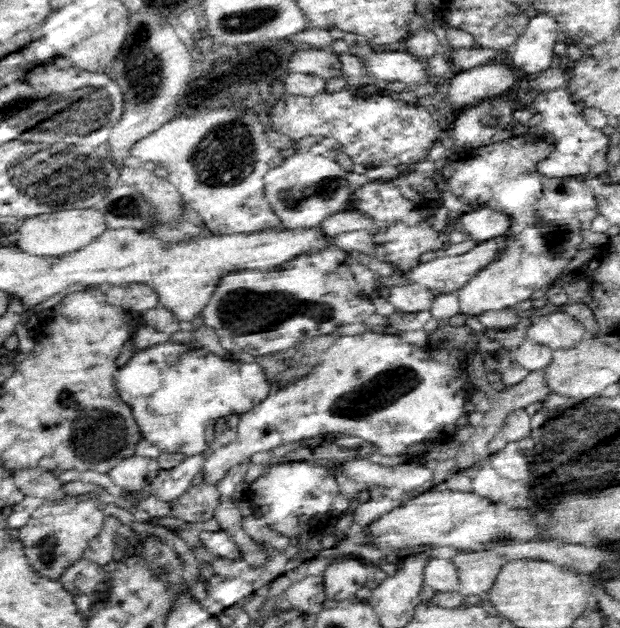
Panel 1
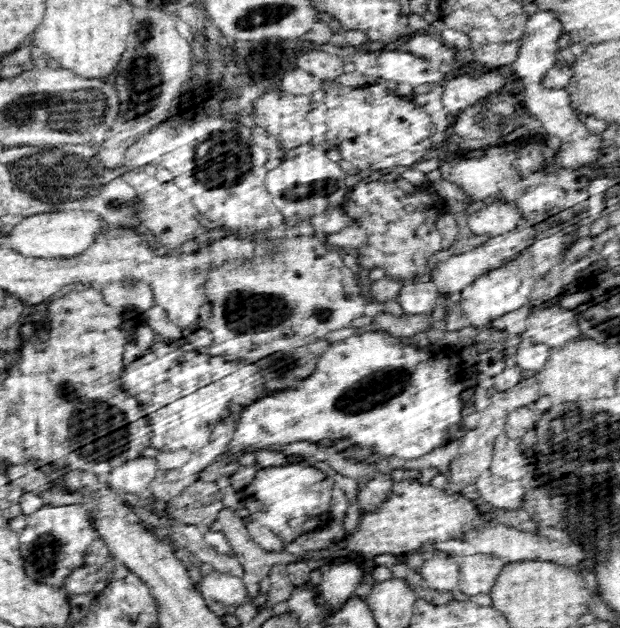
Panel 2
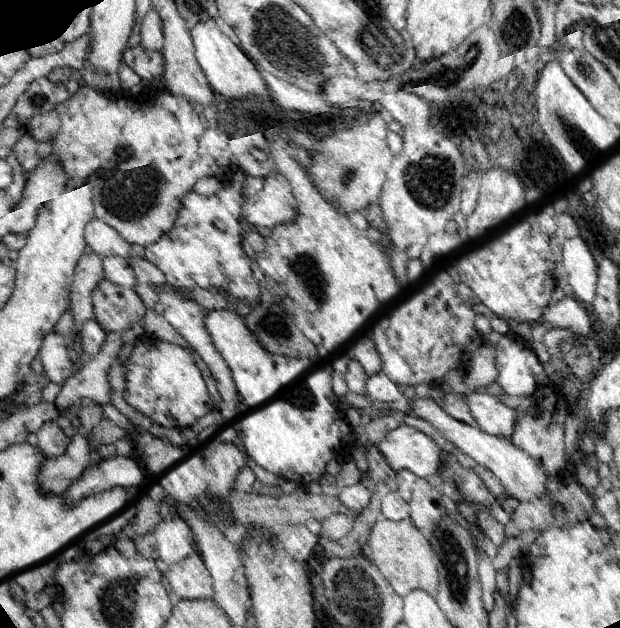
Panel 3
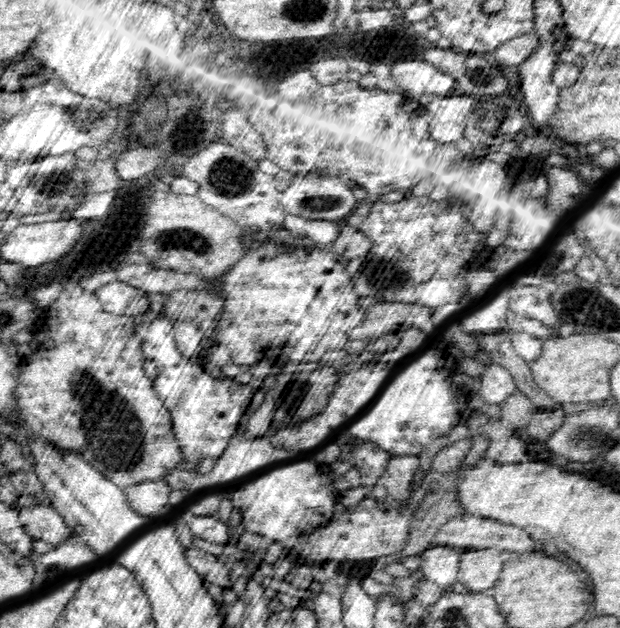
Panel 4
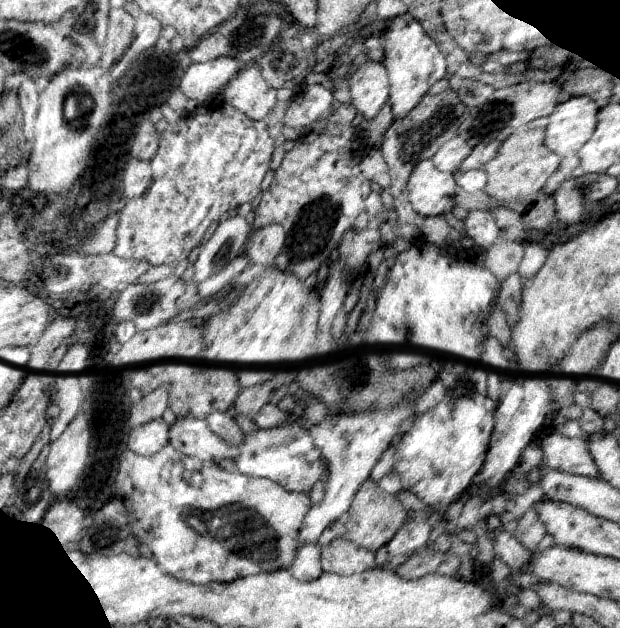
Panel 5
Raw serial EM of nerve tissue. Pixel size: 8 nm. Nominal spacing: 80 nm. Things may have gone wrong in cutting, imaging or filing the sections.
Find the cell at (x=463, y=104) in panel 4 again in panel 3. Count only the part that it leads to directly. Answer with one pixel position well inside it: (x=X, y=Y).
(x=565, y=313)

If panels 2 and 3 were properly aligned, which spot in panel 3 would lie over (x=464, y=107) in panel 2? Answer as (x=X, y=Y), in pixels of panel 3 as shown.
(x=568, y=326)

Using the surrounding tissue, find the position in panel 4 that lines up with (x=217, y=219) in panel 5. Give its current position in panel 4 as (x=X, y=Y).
(x=331, y=176)

